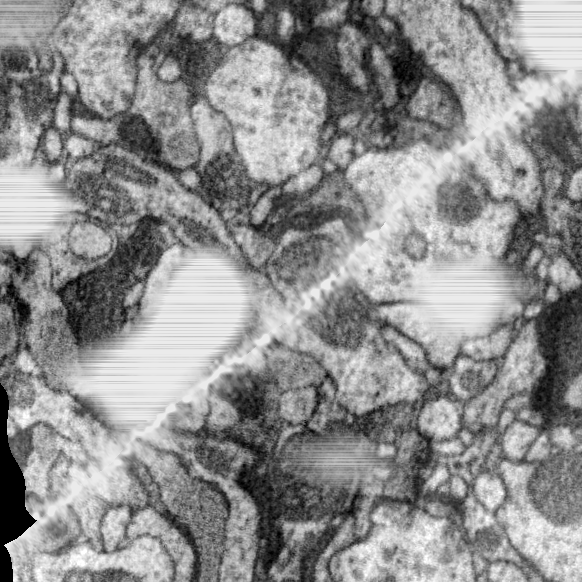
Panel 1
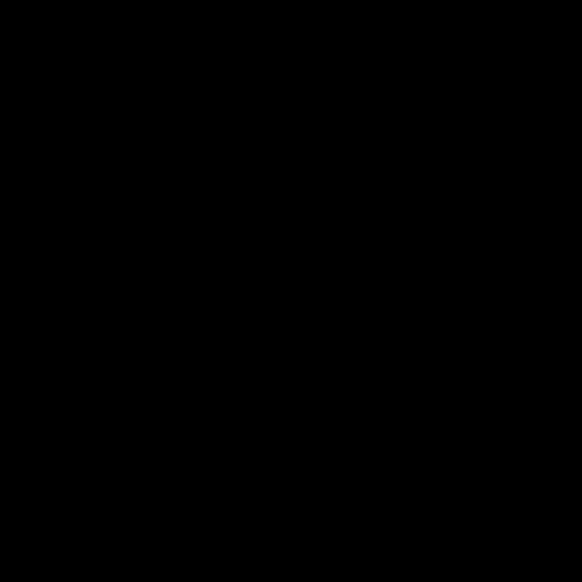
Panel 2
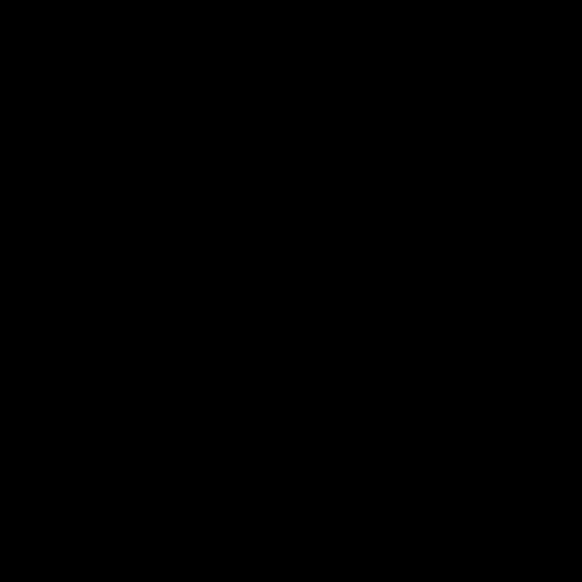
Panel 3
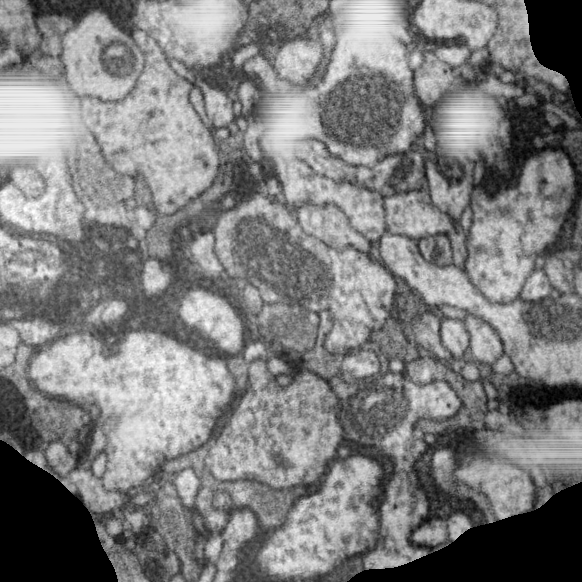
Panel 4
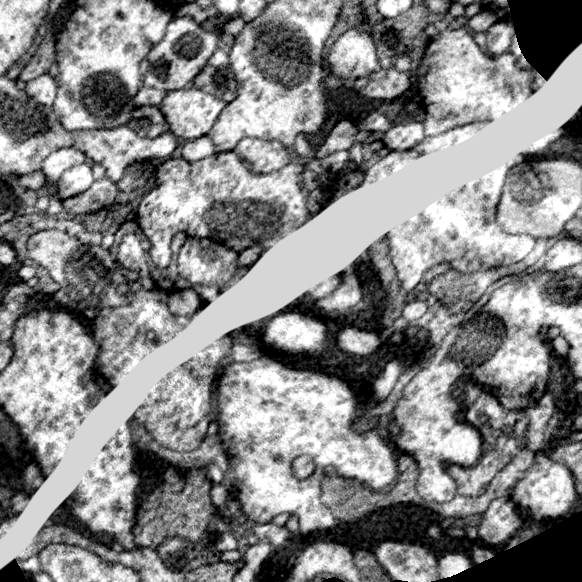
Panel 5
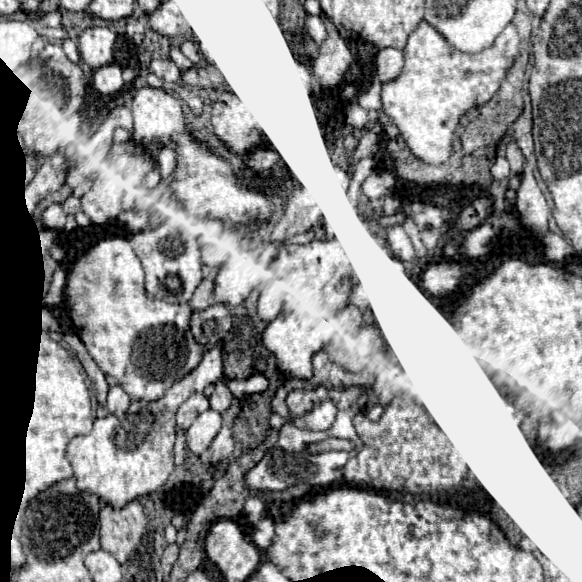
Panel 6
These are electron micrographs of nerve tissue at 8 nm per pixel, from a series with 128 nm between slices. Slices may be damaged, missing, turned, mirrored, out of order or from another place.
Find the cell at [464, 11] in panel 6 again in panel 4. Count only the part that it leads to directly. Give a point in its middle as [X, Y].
[95, 65]

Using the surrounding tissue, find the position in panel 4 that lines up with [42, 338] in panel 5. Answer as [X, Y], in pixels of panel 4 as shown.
[375, 482]

